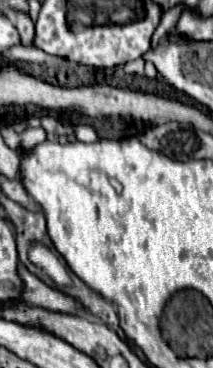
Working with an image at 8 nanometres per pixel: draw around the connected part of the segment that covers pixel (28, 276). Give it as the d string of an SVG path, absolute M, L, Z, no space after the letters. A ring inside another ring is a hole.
M18 263L18 275L22 281L22 289L20 289L20 297L26 303L44 307L48 311L78 311L78 305L72 297L62 295L58 289L48 287L46 283L42 283L36 275L32 275L22 263Z

